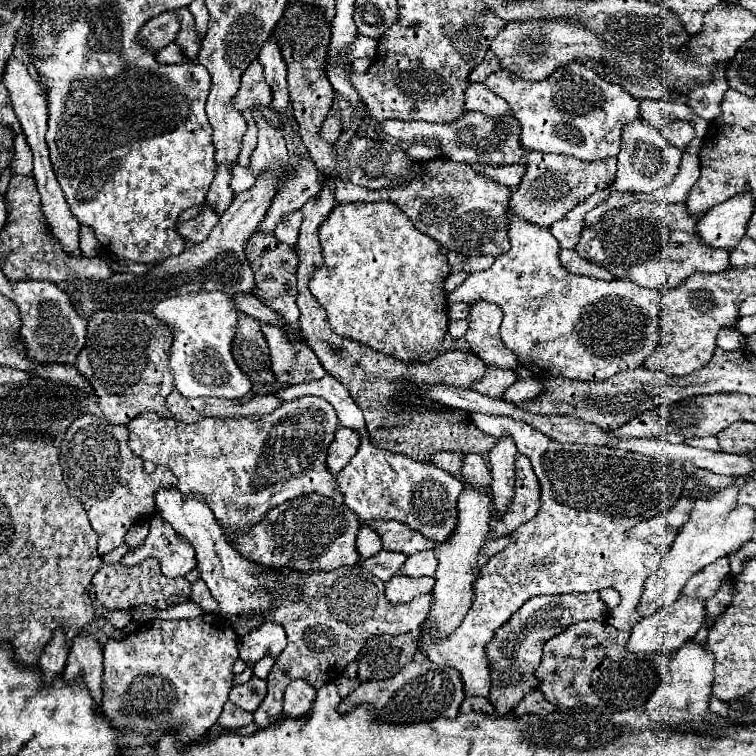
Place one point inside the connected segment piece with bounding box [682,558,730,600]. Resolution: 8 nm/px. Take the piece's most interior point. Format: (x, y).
(703, 584)

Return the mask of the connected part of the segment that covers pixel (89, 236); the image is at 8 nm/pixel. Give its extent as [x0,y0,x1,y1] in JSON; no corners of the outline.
[80,226,100,256]

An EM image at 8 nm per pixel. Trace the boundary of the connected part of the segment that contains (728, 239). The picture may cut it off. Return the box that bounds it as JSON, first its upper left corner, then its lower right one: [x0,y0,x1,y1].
[696,192,754,248]

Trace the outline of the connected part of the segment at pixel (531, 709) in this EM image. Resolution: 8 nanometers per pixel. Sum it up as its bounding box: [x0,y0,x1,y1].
[514,690,556,714]

